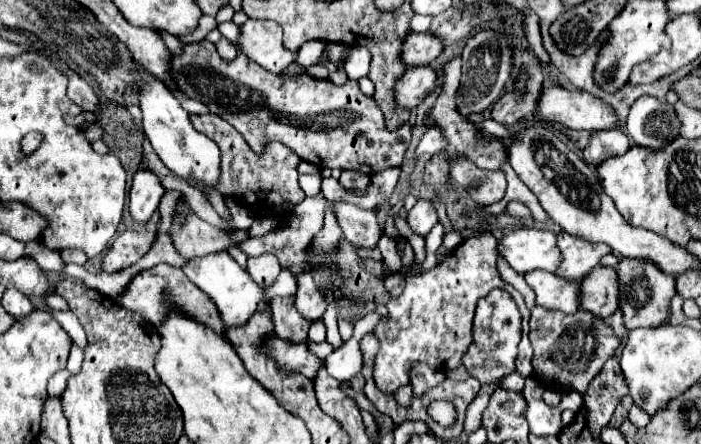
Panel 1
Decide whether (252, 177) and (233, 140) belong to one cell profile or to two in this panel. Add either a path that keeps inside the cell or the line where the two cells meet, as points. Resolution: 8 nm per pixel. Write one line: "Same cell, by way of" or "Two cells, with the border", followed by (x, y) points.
Same cell, by way of (251, 178), (243, 165), (240, 153)

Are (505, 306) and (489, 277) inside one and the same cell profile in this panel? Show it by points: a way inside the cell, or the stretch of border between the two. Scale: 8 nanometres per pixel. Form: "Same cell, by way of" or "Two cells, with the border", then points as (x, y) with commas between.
Two cells, with the border (469, 347), (470, 342), (472, 342), (472, 322), (478, 302), (495, 289), (503, 289), (513, 298), (522, 317), (522, 340), (518, 344), (516, 360)

